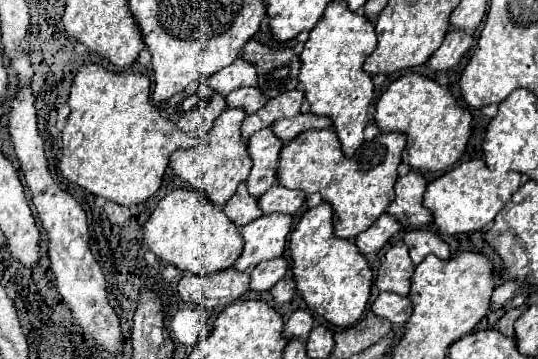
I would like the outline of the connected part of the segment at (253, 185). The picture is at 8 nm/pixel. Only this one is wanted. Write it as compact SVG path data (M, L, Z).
M263 128L247 140L247 152L253 162L251 174L247 178L247 190L253 198L261 198L277 182L275 166L279 162L281 148L283 142L271 134L271 128Z

